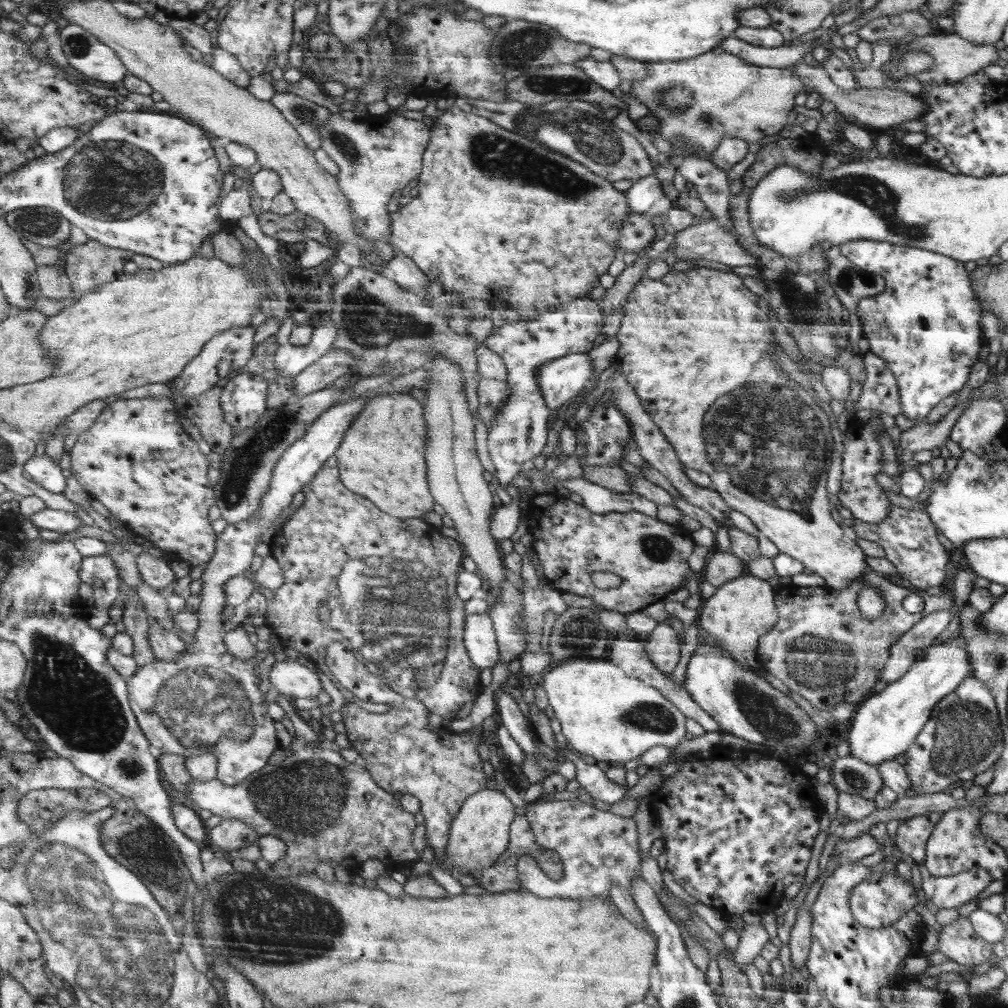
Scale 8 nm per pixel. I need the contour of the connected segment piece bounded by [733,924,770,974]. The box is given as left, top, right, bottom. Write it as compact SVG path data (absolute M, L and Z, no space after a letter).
M746 924L744 926L733 954L734 963L743 971L743 974L745 974L745 967L749 966L754 958L761 955L762 947L769 941L768 932L761 924Z

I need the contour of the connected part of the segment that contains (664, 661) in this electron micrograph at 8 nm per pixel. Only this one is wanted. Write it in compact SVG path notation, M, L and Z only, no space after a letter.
M660 623L645 640L645 651L660 671L672 674L680 662L681 636L669 623Z

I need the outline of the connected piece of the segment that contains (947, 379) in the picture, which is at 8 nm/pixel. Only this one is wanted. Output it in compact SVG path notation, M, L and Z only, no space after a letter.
M849 241L836 247L836 251L837 255L845 256L855 266L877 273L885 281L883 291L858 301L855 313L862 325L863 338L870 343L869 352L884 359L896 378L902 414L918 423L924 422L941 400L964 388L964 382L969 382L970 368L978 362L980 344L983 344L978 326L982 304L972 290L970 274L966 272L964 263L954 257L888 242Z

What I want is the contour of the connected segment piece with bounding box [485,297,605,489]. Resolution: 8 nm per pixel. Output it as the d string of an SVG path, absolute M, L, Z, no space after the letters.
M578 297L569 303L556 305L534 319L520 317L517 322L505 323L498 327L496 334L488 335L485 340L486 348L502 358L506 366L505 383L510 390L487 430L488 452L503 489L518 478L522 464L536 459L546 444L546 424L552 409L540 391L538 370L546 362L562 356L592 351L595 348L594 341L604 326L605 316L602 312L597 300Z

